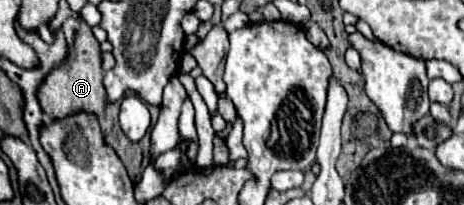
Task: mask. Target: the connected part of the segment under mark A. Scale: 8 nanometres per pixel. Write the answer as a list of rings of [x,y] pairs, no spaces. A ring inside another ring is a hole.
[[[80,20],[80,28],[76,30],[74,42],[68,48],[68,58],[64,58],[64,62],[60,62],[60,66],[56,66],[56,70],[52,70],[52,74],[46,74],[46,78],[42,80],[42,84],[36,90],[36,98],[42,106],[42,112],[44,112],[46,120],[64,118],[64,116],[74,114],[78,110],[94,112],[100,120],[104,140],[116,150],[116,154],[120,156],[120,160],[124,162],[124,166],[128,170],[128,176],[132,180],[140,180],[144,168],[148,166],[148,162],[151,160],[150,132],[157,122],[160,106],[148,104],[151,114],[151,127],[139,142],[130,141],[130,138],[120,130],[118,122],[120,106],[106,102],[106,92],[104,92],[104,86],[102,86],[102,70],[100,70],[100,46],[98,46],[98,40],[92,36],[90,26],[84,20]]]

